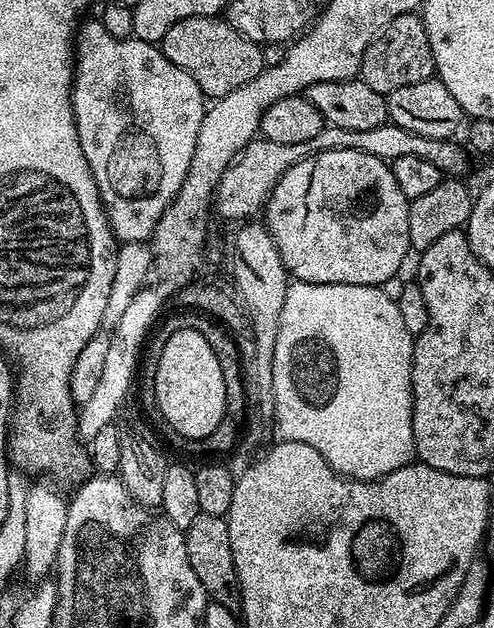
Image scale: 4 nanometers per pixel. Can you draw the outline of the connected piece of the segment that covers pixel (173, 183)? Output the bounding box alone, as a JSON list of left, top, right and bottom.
[72,20,206,244]

